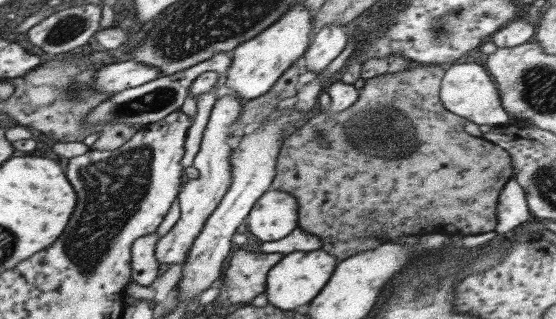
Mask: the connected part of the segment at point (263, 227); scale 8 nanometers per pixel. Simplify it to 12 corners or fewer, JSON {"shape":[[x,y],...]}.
{"shape":[[270,187],[245,217],[261,242],[297,228],[293,195]]}

